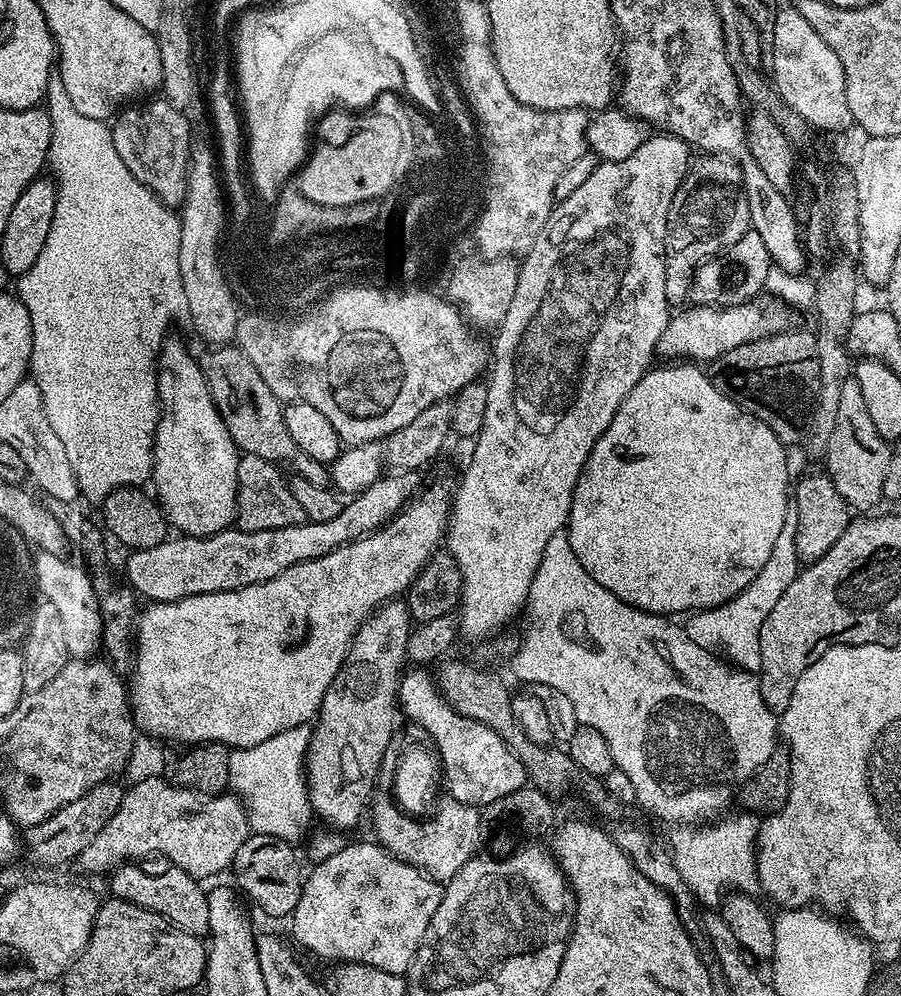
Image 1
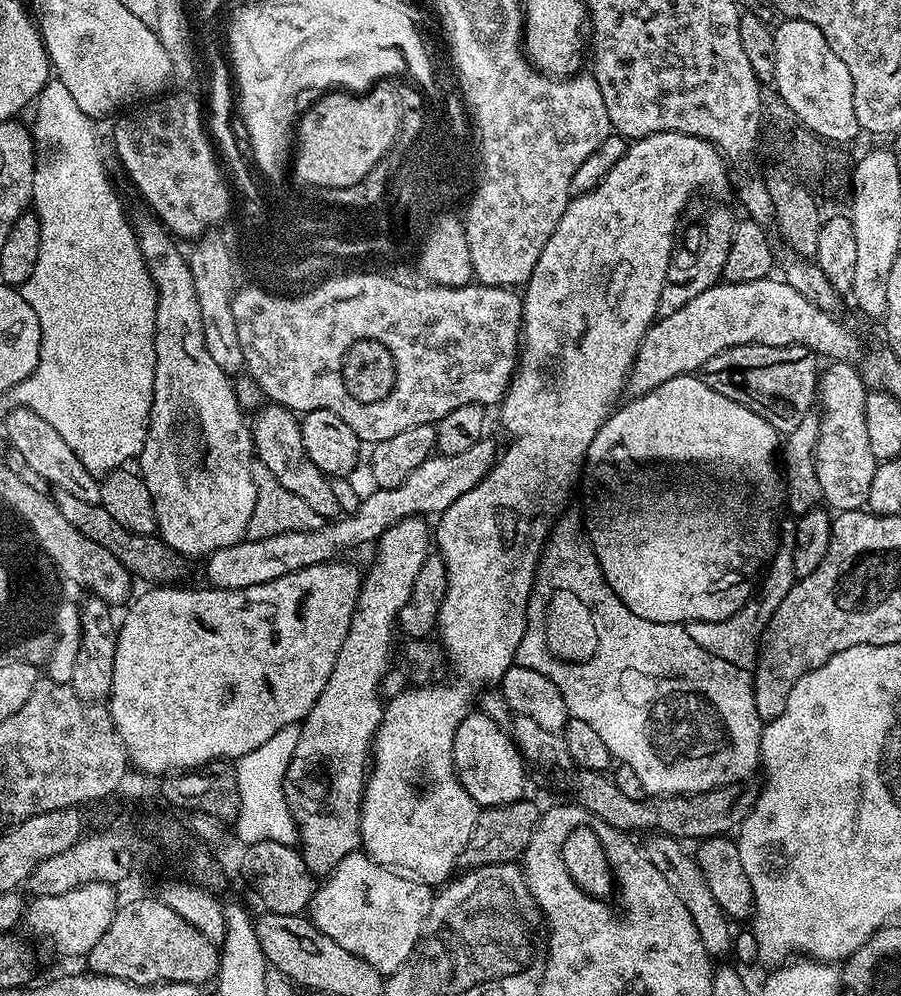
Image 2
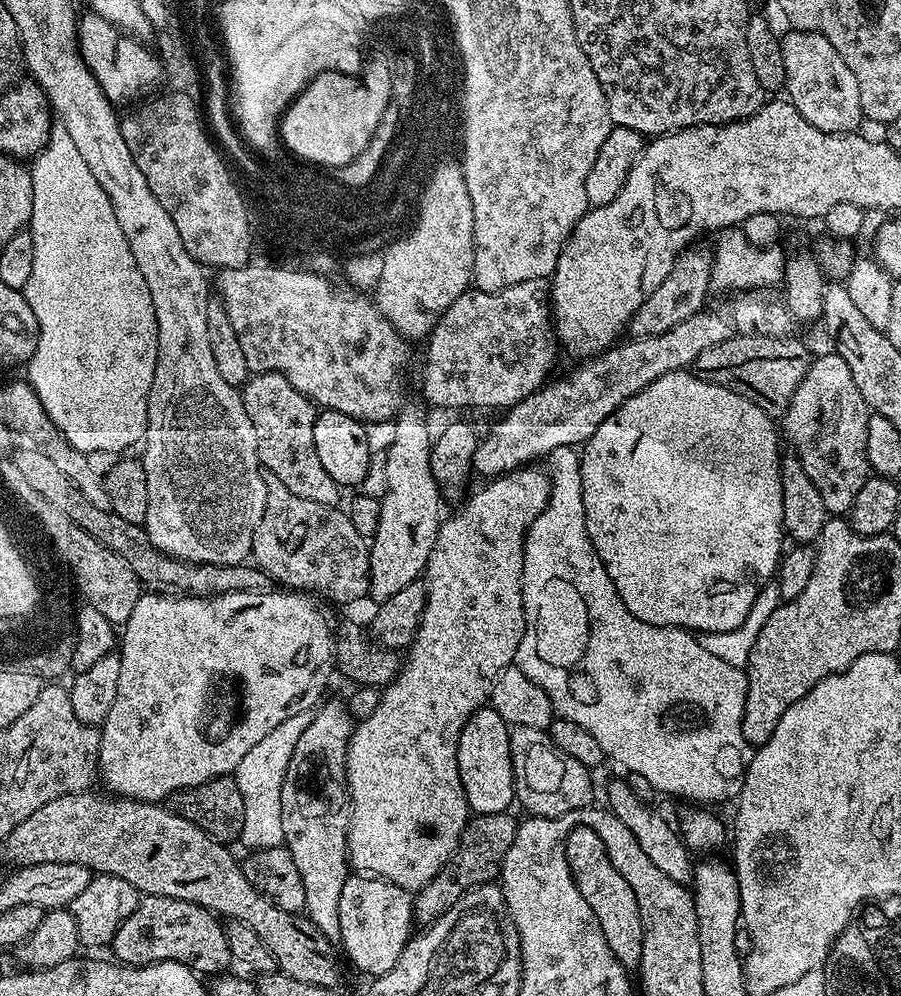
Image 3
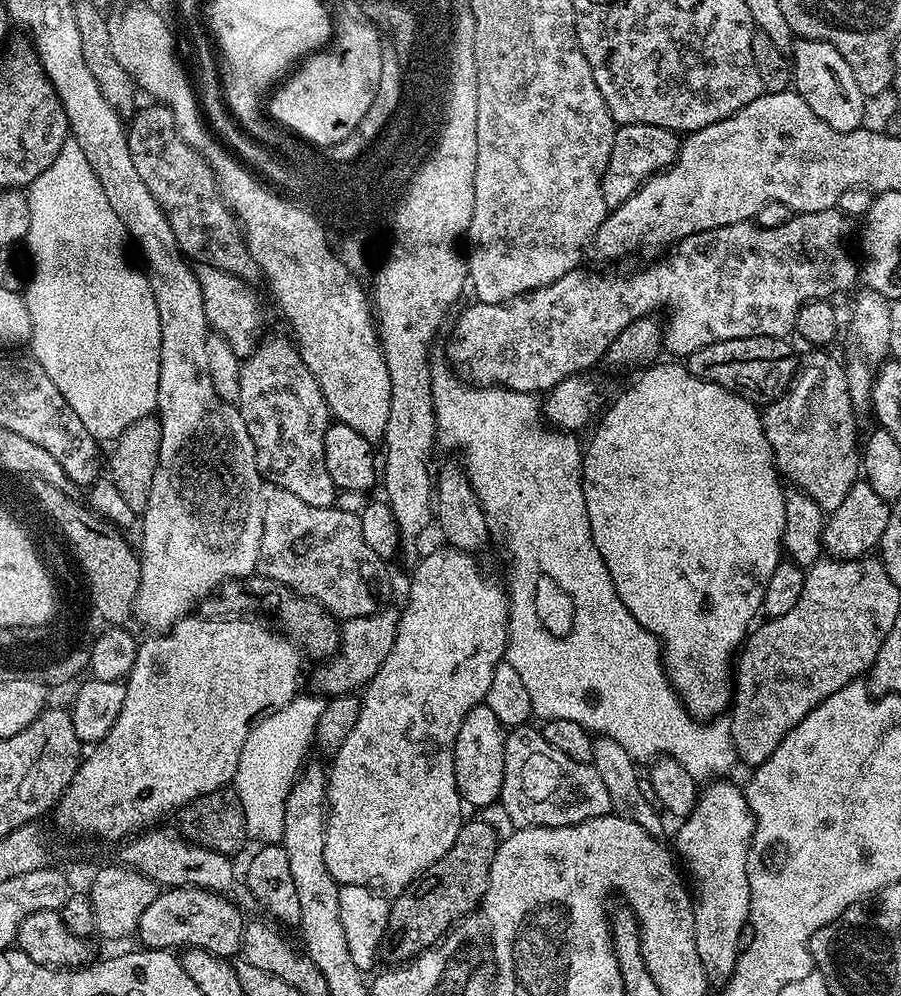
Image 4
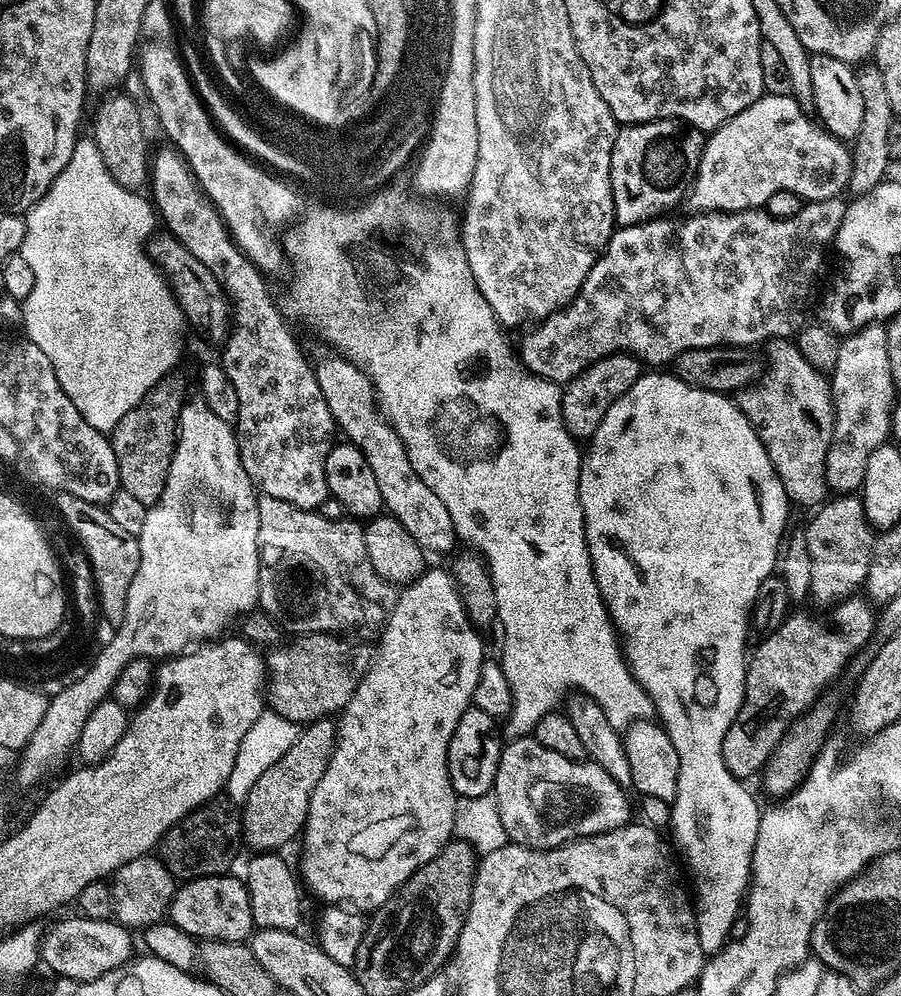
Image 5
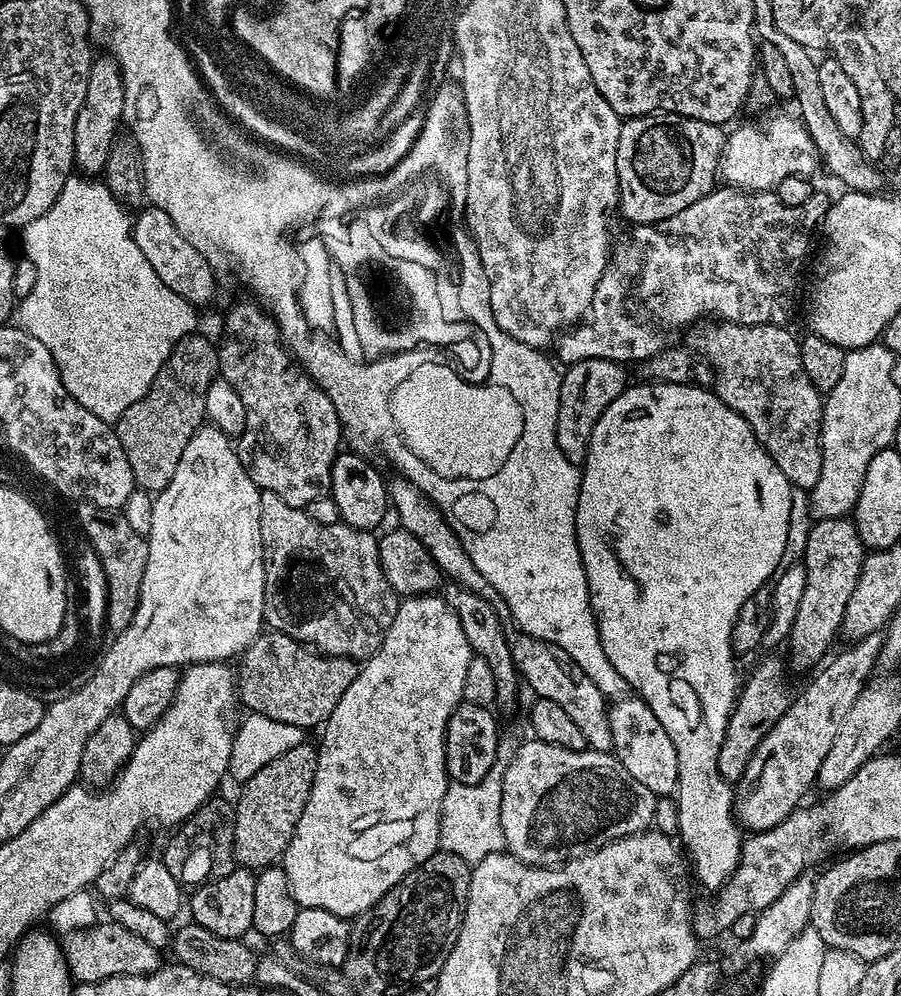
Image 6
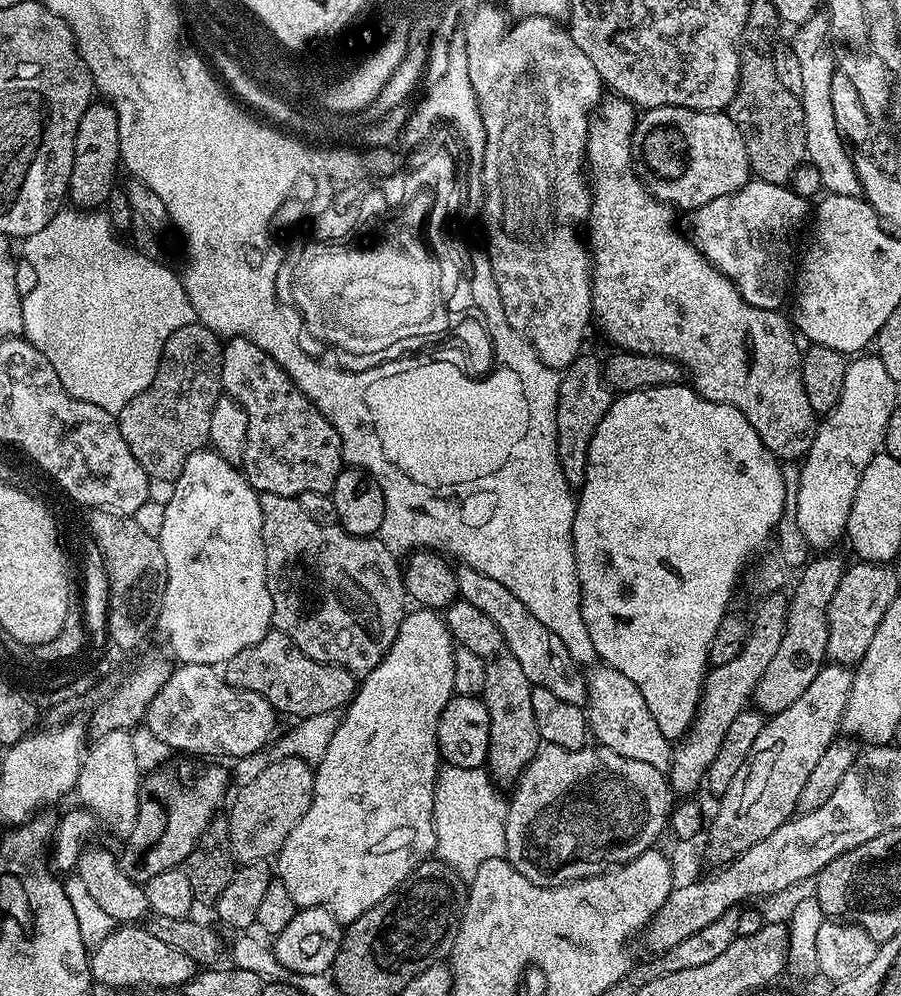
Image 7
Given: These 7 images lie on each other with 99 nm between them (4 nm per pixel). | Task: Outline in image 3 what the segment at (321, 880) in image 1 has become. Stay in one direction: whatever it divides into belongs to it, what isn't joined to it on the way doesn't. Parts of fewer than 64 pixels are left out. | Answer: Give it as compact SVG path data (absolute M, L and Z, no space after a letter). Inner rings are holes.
M367 874L349 875L346 886L342 886L342 899L338 901L339 943L344 944L348 960L360 972L379 974L390 970L402 954L414 932L414 896L402 886Z

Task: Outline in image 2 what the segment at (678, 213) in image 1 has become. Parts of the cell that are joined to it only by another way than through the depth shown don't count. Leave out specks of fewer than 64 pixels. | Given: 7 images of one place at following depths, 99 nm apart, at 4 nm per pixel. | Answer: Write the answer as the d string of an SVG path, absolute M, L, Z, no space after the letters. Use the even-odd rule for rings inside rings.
M708 200L695 204L687 209L686 224L688 220L689 228L685 232L683 229L678 247L668 263L668 278L664 281L658 302L660 316L669 316L674 314L674 310L682 310L682 306L686 306L686 302L691 302L693 298L698 298L702 290L710 290L715 284L721 283L724 275L737 221L732 220L732 212L724 204L711 204Z

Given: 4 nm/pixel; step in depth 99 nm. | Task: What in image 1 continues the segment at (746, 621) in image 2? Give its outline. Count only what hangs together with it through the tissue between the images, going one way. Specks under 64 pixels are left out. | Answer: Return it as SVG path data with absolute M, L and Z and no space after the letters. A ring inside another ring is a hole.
M789 506L786 510L786 522L782 522L782 531L770 549L770 558L766 558L766 566L758 570L754 582L750 582L750 586L743 588L733 600L727 600L717 608L705 608L691 613L685 619L688 621L683 621L682 624L686 638L690 638L690 642L696 643L698 647L713 652L722 661L746 672L759 673L762 666L762 625L802 567L798 558L798 546L794 546L794 534L798 534L798 510Z

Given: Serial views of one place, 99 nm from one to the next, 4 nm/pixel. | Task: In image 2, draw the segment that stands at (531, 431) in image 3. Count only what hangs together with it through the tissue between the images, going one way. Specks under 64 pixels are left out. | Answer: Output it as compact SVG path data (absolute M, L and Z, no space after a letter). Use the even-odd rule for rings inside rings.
M769 278L755 280L754 282L738 282L730 284L721 282L715 284L710 290L702 290L698 298L686 302L682 310L674 310L674 314L660 316L642 338L638 346L636 361L632 363L632 369L628 372L628 381L624 384L623 395L635 398L670 382L670 378L679 376L691 376L703 369L704 363L714 354L722 354L722 350L730 350L734 346L743 344L761 344L777 348L778 346L790 346L797 344L807 348L817 357L829 356L832 362L856 362L861 359L860 336L848 324L840 321L839 315L823 312L817 304L807 300L794 286L790 286L783 278ZM491 438L474 442L474 446L470 446L470 450L462 450L462 454L434 454L411 471L398 487L373 489L374 492L361 499L357 510L323 523L319 528L306 532L283 532L266 539L246 538L234 546L209 553L205 561L207 581L213 587L230 589L262 585L306 566L329 563L335 559L336 552L373 543L390 526L408 516L438 516L486 476L496 464L497 455L498 444L496 448Z

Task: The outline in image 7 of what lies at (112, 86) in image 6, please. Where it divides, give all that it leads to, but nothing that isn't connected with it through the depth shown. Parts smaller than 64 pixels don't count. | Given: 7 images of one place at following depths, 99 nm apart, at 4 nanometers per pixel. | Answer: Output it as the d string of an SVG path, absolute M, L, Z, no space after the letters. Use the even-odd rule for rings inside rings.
M93 102L88 105L86 114L82 114L82 122L78 122L67 199L81 210L103 209L108 203L108 195L117 187L116 171L121 171L121 168L118 116L111 104Z

